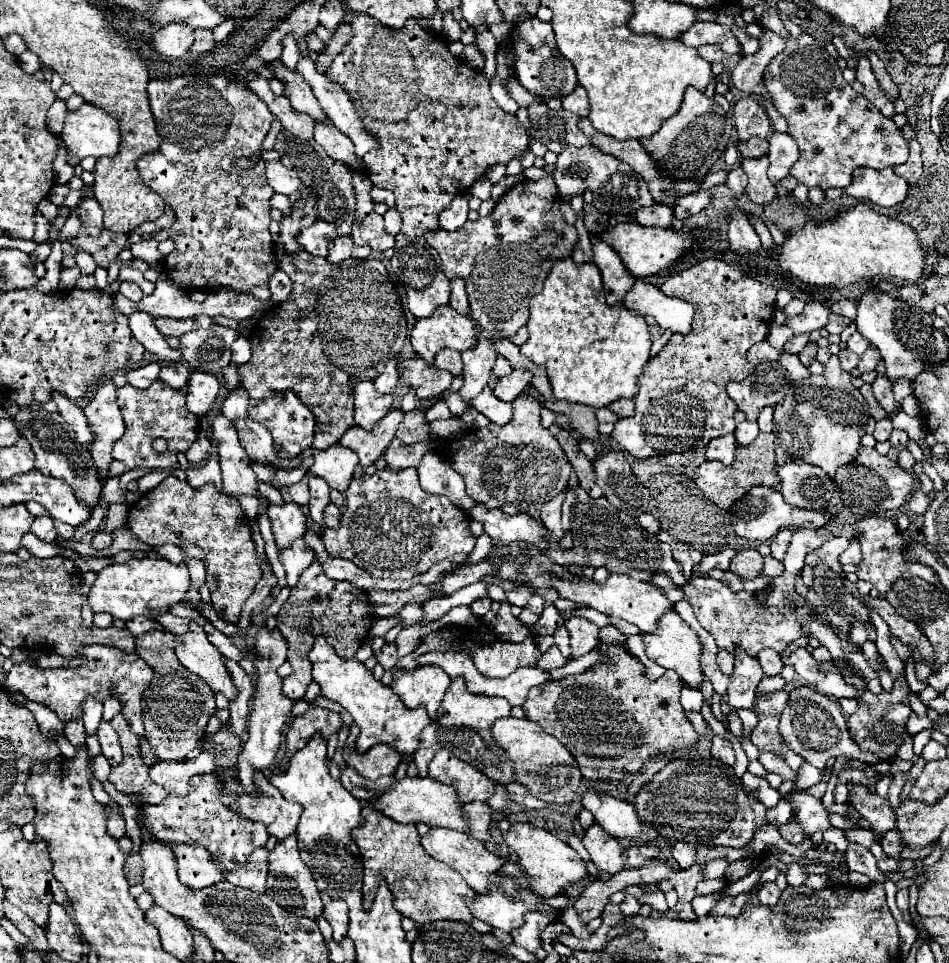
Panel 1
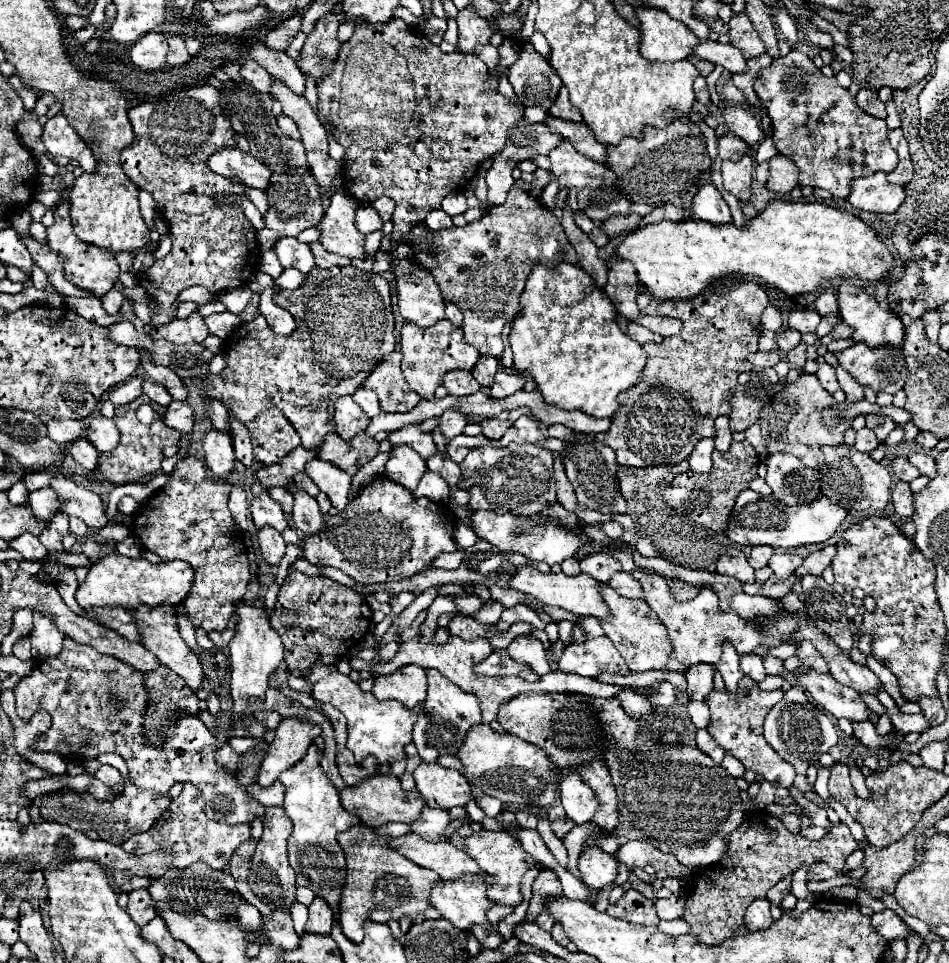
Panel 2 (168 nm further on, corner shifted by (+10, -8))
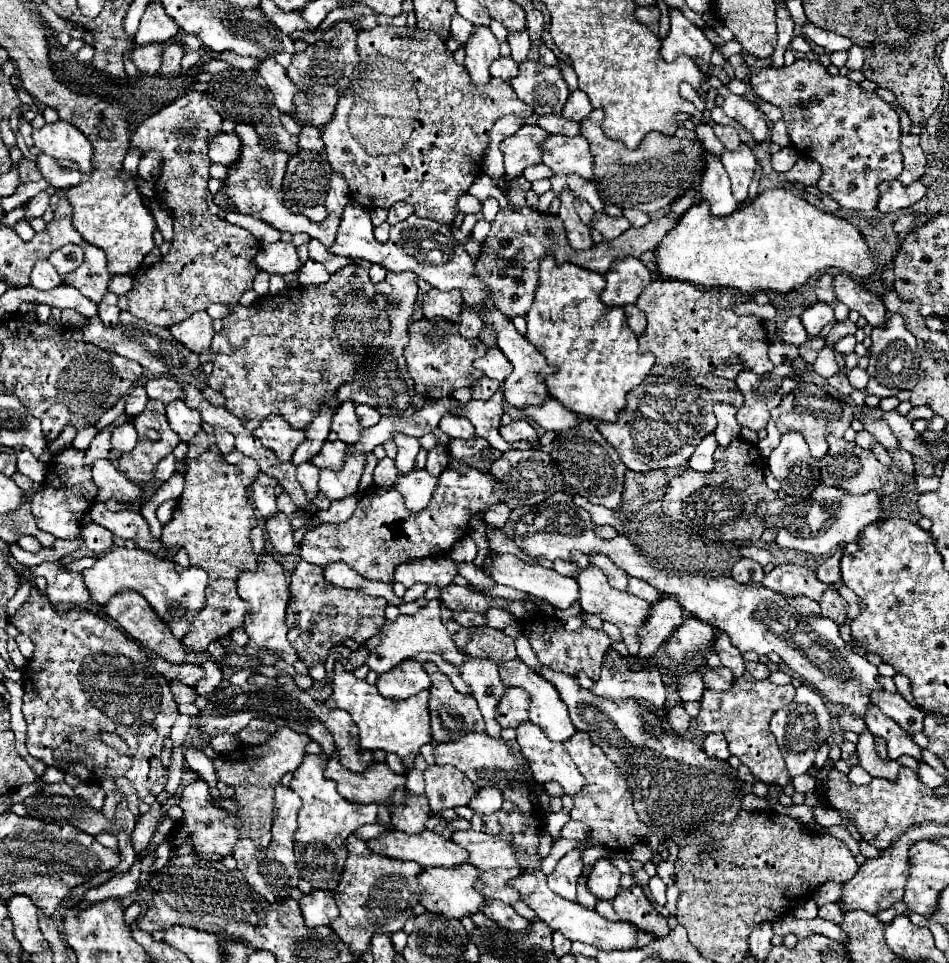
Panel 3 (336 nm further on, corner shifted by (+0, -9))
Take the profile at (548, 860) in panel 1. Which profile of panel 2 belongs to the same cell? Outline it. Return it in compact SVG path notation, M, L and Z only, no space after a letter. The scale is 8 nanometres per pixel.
M480 831L472 833L470 837L464 839L464 851L480 865L480 869L486 873L486 897L498 905L508 905L516 907L522 903L522 893L520 893L520 881L522 875L534 867L534 857L526 853L520 845L518 839L514 839L506 831Z

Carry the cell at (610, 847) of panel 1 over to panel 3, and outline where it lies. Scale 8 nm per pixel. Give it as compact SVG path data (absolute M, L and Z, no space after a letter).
M608 858L596 860L588 874L588 888L598 900L614 900L620 890L620 872Z

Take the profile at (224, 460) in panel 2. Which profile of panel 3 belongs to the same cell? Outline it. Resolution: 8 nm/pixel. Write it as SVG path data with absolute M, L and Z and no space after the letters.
M216 432L216 444L218 444L222 456L226 456L234 450L234 436L230 432Z

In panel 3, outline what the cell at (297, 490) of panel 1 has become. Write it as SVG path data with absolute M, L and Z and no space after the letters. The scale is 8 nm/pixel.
M282 492L280 496L278 496L278 508L280 508L280 512L284 512L286 516L296 516L296 512L298 512L298 508L294 506L294 502L290 500L290 496L286 496L286 492Z

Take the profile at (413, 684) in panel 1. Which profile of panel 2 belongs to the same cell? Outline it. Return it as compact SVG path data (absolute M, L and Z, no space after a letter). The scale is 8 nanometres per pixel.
M404 665L392 677L376 677L372 693L376 699L396 699L406 707L416 707L426 699L426 673L420 667Z

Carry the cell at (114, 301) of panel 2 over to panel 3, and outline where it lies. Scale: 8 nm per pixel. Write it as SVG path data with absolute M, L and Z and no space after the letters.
M108 292L104 296L104 300L98 304L98 316L106 326L116 326L118 324L118 316L120 316L120 308L118 308L118 296Z

